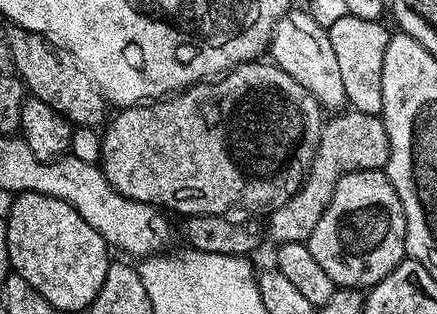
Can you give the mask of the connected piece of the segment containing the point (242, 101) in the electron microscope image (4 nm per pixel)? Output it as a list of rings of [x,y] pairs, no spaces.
[[[250,60],[212,82],[194,84],[156,102],[120,109],[118,116],[104,125],[101,137],[99,167],[107,182],[135,202],[178,212],[181,218],[219,216],[228,213],[232,204],[266,204],[266,209],[272,210],[287,203],[302,188],[321,146],[323,109],[315,94],[299,86],[291,74],[272,62],[261,63],[265,62]]]

